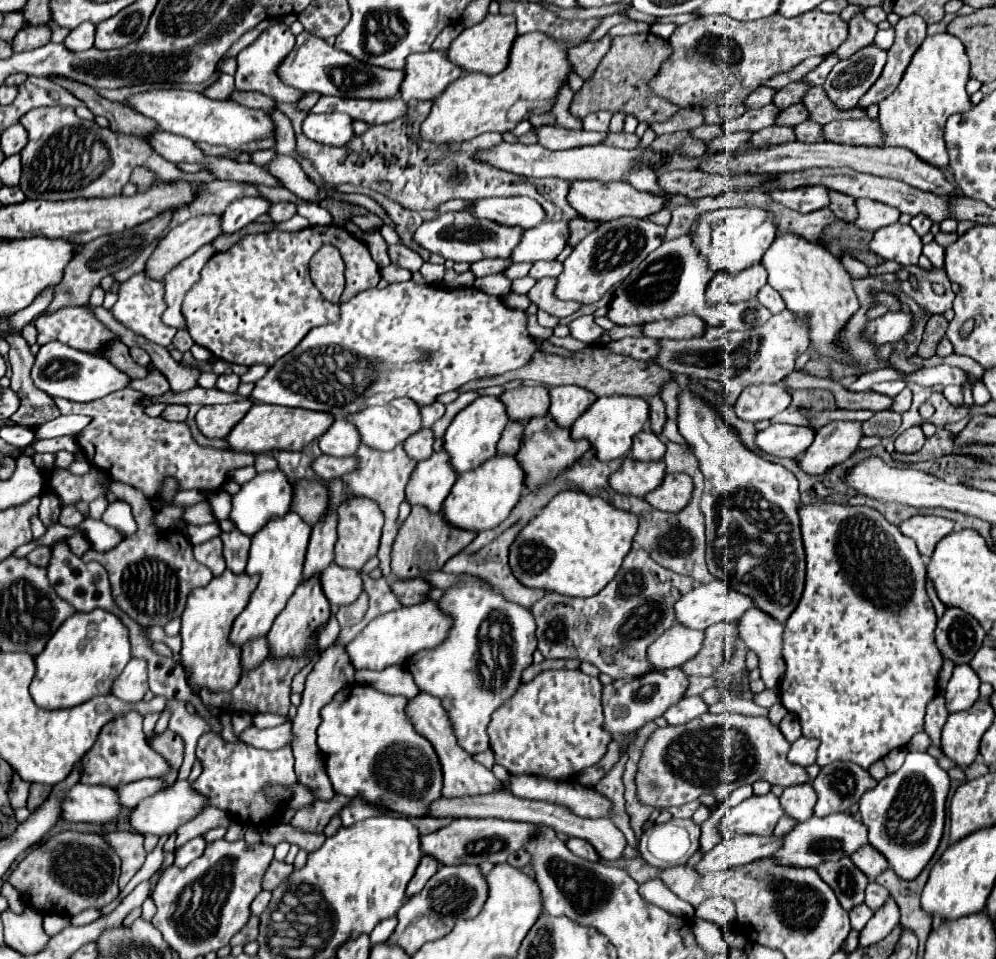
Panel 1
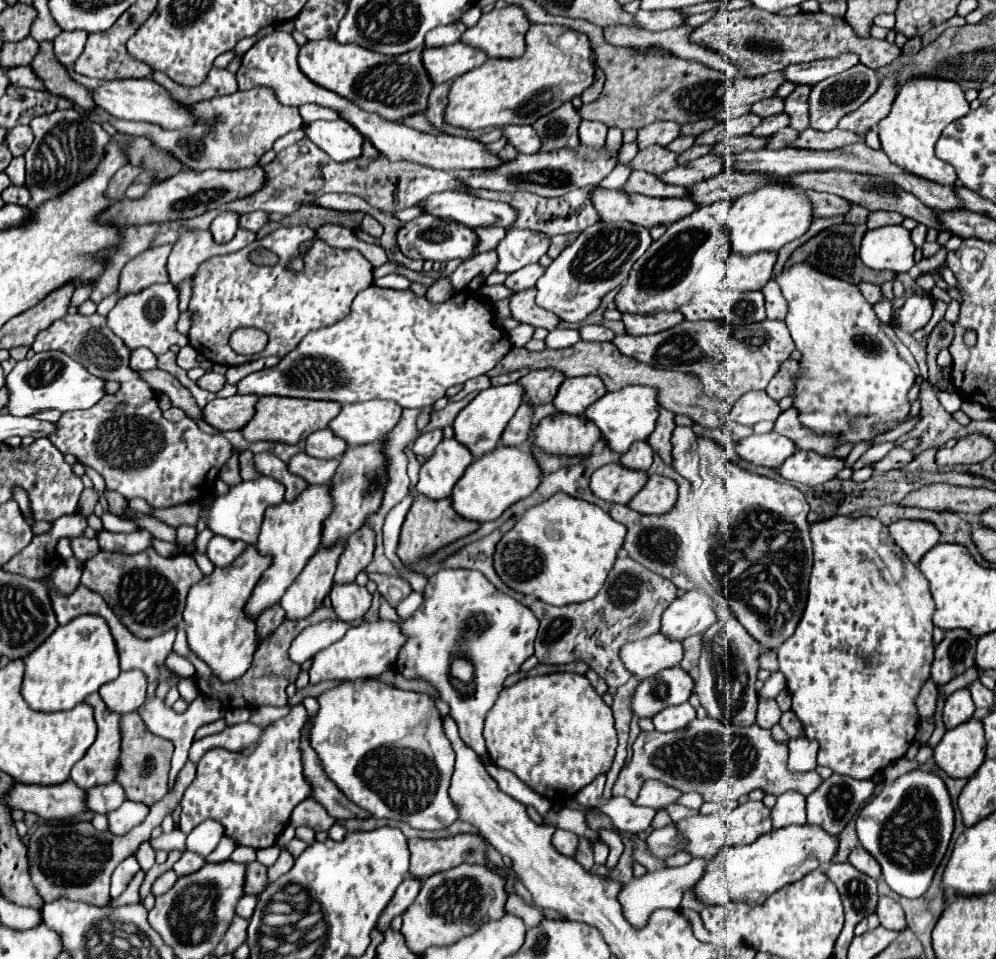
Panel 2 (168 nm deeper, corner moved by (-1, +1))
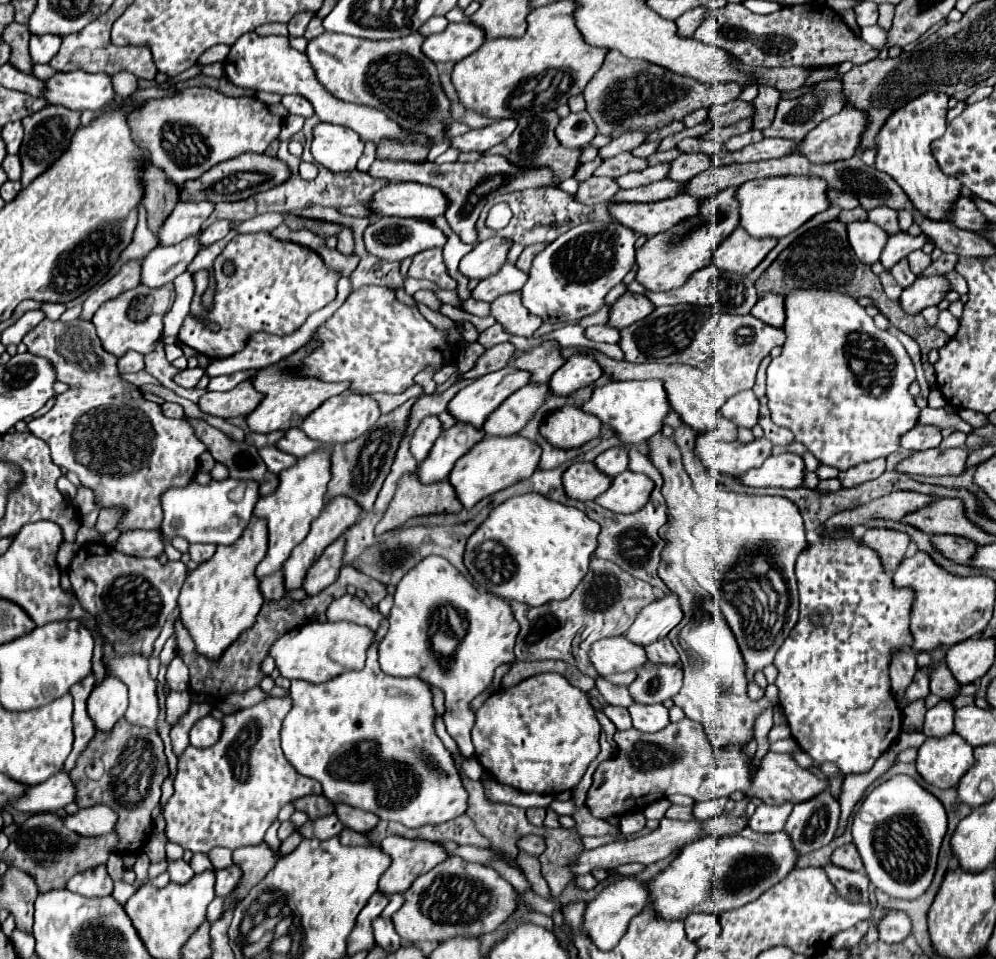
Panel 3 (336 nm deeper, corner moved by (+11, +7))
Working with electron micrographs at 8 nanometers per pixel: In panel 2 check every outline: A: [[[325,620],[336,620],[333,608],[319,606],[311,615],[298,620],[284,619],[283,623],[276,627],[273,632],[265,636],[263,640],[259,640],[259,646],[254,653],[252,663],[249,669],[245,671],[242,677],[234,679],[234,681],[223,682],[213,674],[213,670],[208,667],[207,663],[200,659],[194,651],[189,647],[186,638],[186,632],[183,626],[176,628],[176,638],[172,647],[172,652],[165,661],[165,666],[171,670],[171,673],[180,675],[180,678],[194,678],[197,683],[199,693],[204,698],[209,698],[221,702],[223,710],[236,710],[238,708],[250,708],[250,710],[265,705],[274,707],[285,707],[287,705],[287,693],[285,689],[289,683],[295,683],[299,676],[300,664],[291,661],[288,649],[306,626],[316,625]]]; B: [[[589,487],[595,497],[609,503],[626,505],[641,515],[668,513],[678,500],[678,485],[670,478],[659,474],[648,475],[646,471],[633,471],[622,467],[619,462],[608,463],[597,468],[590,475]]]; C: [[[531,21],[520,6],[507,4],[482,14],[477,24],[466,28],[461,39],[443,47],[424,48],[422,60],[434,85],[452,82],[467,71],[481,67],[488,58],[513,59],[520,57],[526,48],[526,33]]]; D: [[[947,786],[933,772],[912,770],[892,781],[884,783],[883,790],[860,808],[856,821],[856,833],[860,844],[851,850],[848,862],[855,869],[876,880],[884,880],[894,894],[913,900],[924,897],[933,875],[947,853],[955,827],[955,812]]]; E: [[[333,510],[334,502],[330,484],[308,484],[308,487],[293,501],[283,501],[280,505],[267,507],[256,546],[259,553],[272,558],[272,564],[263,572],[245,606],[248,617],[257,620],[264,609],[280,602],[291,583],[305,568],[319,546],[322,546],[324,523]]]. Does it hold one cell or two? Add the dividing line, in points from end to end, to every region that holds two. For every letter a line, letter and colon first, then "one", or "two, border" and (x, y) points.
A: two, border (172, 652), (174, 651), (184, 656), (191, 663), (195, 669), (194, 677)
B: two, border (648, 475), (642, 486), (626, 504)
C: two, border (460, 39), (469, 45), (480, 48), (487, 58)
D: two, border (860, 843), (880, 867), (881, 878)
E: one

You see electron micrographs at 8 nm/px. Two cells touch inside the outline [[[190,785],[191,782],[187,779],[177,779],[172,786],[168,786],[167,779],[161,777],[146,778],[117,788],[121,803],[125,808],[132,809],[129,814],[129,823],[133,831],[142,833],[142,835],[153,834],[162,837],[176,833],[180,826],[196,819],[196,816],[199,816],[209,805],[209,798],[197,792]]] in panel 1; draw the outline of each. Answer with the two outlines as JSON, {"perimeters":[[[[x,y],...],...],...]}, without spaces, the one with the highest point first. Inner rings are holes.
{"perimeters":[[[[161,777],[146,778],[145,780],[131,782],[117,789],[124,807],[127,809],[134,809],[141,800],[145,800],[150,796],[155,796],[155,794],[163,791],[163,788],[167,786],[167,779]]],[[[177,779],[172,786],[164,787],[163,791],[158,792],[155,796],[141,800],[129,814],[129,823],[133,831],[142,833],[142,835],[153,834],[162,837],[173,832],[176,833],[180,826],[196,819],[196,816],[199,816],[209,805],[209,798],[197,792],[190,785],[191,782],[188,782],[187,779]]]]}

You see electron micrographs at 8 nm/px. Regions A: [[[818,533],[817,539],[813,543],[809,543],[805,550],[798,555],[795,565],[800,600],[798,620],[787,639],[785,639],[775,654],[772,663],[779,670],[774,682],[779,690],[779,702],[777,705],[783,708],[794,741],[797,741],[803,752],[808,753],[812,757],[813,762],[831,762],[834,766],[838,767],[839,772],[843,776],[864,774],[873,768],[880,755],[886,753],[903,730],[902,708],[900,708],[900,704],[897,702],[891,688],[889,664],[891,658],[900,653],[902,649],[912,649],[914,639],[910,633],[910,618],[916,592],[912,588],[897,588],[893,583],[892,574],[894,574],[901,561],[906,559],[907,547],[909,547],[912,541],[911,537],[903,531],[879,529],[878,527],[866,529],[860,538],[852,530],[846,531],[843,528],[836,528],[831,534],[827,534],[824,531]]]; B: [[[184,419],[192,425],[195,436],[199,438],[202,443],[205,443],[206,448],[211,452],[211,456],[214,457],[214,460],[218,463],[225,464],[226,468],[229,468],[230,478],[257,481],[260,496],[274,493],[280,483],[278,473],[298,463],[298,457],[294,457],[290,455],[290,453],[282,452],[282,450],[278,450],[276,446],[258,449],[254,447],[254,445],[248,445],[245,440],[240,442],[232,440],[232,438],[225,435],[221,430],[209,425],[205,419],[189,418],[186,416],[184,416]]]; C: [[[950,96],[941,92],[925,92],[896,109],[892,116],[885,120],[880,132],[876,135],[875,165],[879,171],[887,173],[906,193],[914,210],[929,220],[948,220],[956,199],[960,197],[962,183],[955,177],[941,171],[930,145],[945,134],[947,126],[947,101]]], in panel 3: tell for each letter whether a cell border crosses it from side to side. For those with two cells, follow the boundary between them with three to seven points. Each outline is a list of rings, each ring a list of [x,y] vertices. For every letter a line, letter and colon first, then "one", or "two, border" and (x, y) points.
A: two, border (860, 538), (863, 544), (872, 548), (877, 553), (884, 569), (891, 574)
B: two, border (258, 449), (258, 455), (265, 466), (277, 475)
C: one

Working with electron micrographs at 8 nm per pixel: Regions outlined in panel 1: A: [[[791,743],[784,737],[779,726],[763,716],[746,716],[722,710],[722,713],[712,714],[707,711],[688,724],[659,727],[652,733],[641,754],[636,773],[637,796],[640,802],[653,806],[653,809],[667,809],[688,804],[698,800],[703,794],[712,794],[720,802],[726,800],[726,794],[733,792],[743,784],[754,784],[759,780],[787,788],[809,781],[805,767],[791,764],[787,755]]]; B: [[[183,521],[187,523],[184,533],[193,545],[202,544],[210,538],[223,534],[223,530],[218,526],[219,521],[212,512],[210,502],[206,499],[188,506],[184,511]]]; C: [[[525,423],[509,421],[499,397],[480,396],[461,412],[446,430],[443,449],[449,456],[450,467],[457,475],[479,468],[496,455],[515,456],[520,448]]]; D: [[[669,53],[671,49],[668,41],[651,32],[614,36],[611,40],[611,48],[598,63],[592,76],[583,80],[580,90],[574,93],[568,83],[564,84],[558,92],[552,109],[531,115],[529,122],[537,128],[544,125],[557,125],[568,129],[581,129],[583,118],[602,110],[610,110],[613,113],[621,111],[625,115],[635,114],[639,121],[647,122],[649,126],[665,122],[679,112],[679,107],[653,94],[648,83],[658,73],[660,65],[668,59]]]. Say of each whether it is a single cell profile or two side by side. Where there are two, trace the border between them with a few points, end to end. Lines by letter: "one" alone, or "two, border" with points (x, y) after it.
A: one
B: two, border (216, 521), (199, 525), (187, 525)
C: two, border (508, 420), (495, 446), (497, 454)
D: two, border (575, 93), (572, 96), (568, 110), (581, 120)

